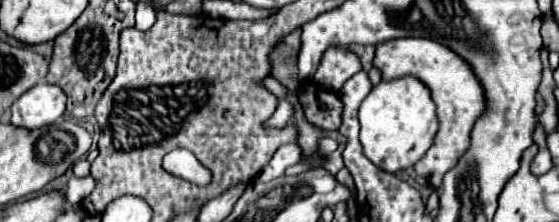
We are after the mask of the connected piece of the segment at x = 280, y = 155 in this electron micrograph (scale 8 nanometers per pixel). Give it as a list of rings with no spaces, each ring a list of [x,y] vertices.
[[[292,143],[292,145],[282,145],[282,147],[274,153],[274,157],[270,159],[270,163],[260,171],[258,181],[266,183],[266,181],[272,181],[272,179],[280,177],[286,167],[296,165],[300,159],[302,159],[302,149],[300,149],[300,145],[294,145],[294,143]]]

